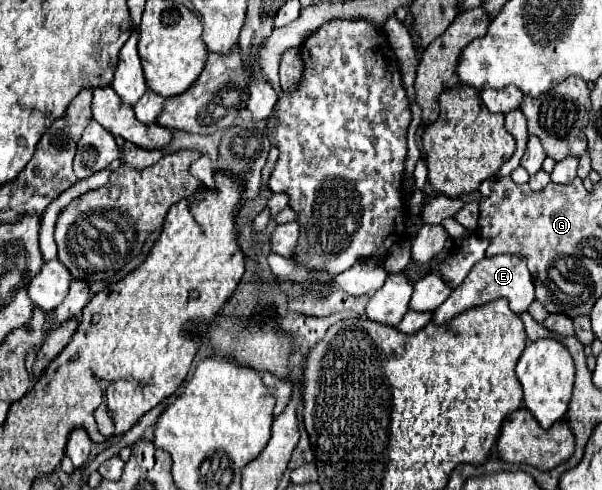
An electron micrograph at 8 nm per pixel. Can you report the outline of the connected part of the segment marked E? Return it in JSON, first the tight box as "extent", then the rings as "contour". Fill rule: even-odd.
{"extent":[432,254,534,326],"contour":[[[502,254],[502,256],[492,256],[492,258],[484,258],[476,264],[476,268],[470,270],[470,274],[464,278],[464,282],[454,288],[448,296],[448,300],[434,310],[432,314],[432,324],[440,326],[446,324],[448,320],[452,320],[456,314],[472,308],[472,306],[482,306],[490,300],[496,298],[506,298],[512,312],[522,314],[528,310],[528,306],[534,302],[534,284],[530,278],[530,272],[526,268],[526,260],[522,256],[512,256],[512,254]]]}

